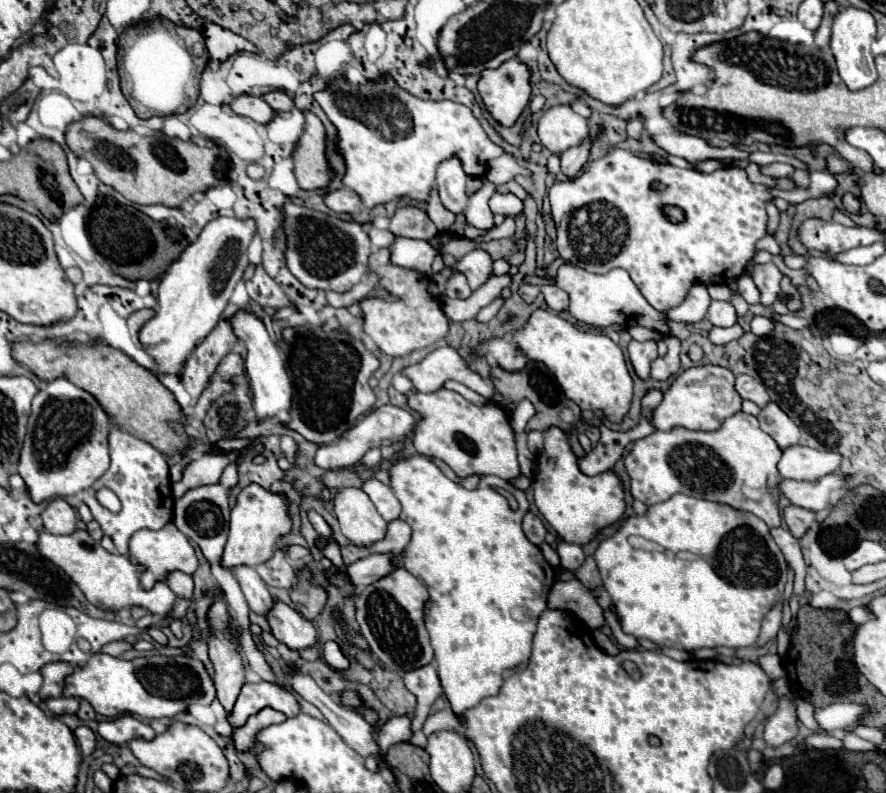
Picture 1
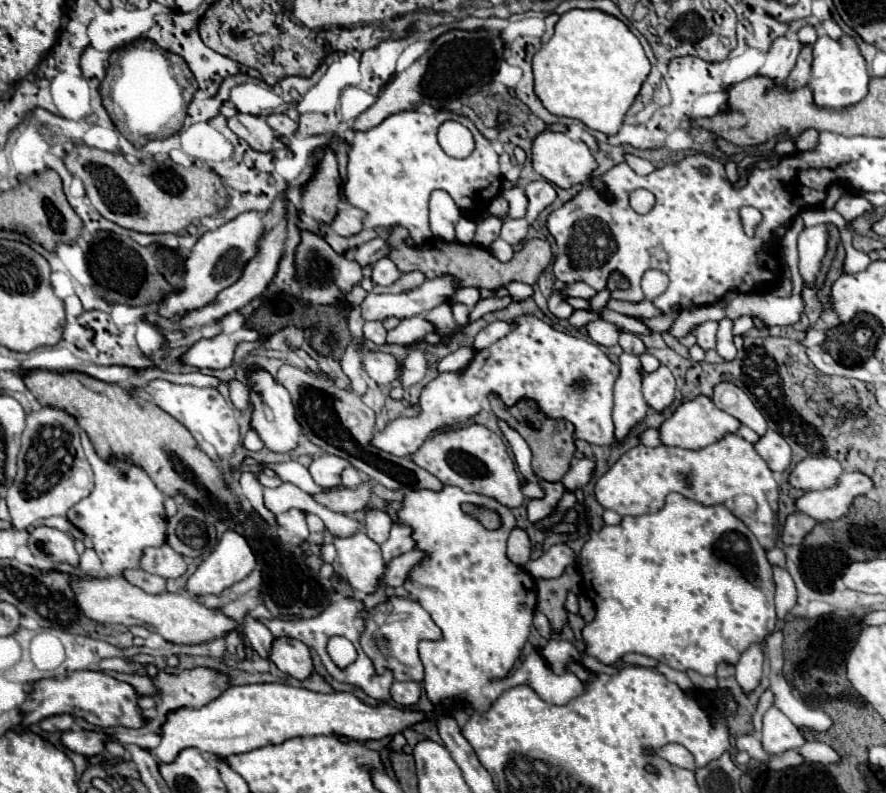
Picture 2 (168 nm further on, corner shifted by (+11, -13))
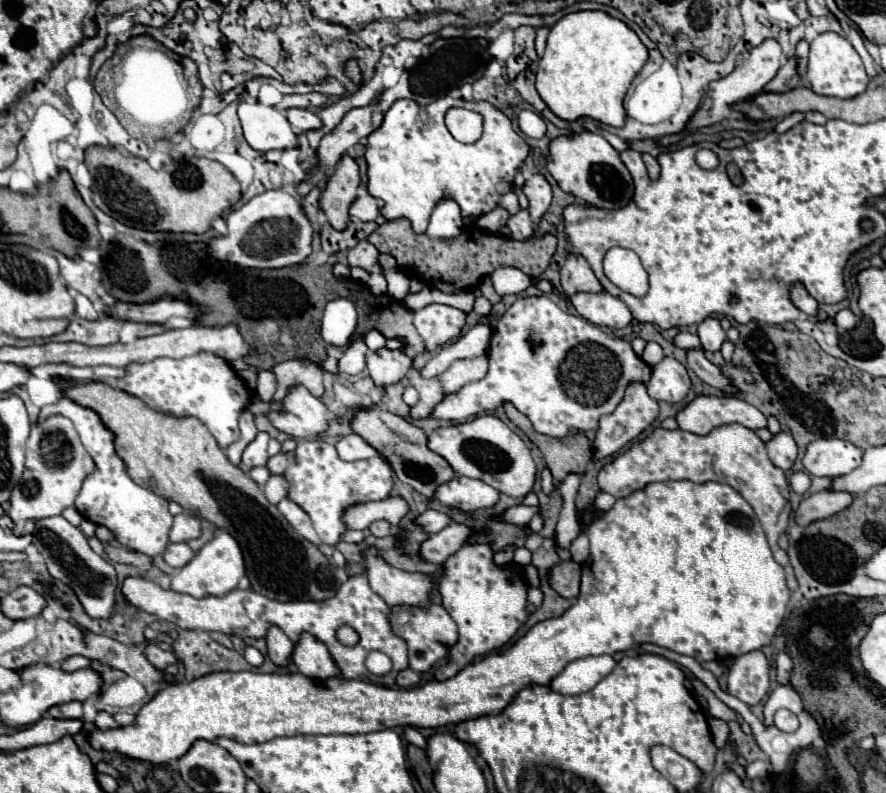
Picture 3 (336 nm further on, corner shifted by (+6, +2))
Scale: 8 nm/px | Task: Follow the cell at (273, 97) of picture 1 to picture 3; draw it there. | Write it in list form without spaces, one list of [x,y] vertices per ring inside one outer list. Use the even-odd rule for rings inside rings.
[[[290,107],[290,109],[284,109],[284,115],[286,119],[298,129],[298,131],[308,131],[308,129],[316,129],[322,125],[320,117],[314,115],[312,111],[308,109],[298,109],[298,107]]]

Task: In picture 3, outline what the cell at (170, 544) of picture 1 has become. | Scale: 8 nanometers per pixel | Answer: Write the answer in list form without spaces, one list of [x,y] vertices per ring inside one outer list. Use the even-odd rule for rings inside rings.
[[[168,543],[162,557],[170,567],[182,567],[194,557],[194,551],[188,547],[188,543]]]

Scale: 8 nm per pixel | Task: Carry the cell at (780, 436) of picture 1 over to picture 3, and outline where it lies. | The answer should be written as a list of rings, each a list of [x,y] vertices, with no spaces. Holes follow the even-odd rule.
[[[786,431],[776,433],[776,435],[766,443],[766,449],[768,449],[770,461],[772,461],[776,467],[784,469],[784,471],[788,471],[788,469],[792,467],[796,455],[798,455],[796,441],[794,441],[794,437],[790,437],[790,433],[786,433]]]

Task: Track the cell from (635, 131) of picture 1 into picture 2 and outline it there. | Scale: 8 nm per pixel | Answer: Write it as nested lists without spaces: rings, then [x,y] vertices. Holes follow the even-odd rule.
[[[627,154],[627,156],[625,156],[625,162],[627,162],[639,176],[645,176],[645,174],[649,174],[649,172],[655,170],[655,166],[653,166],[649,160],[643,160],[643,158],[633,156],[633,154]]]

